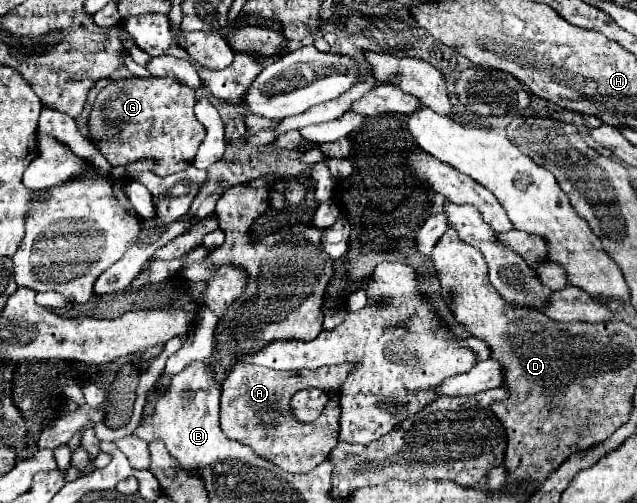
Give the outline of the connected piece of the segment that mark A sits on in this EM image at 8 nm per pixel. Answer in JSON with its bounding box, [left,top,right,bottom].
[221,364,349,474]

